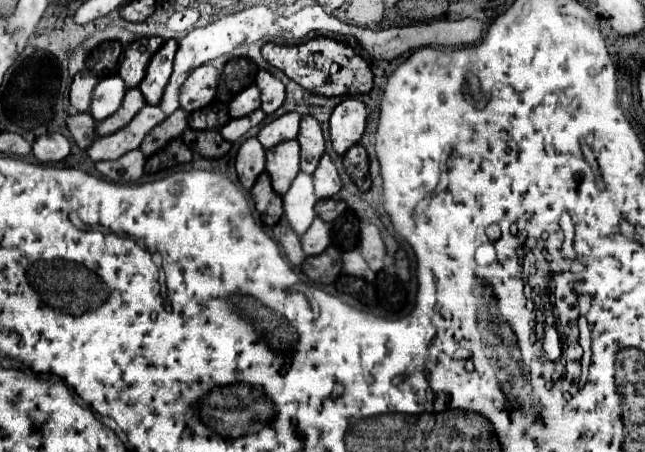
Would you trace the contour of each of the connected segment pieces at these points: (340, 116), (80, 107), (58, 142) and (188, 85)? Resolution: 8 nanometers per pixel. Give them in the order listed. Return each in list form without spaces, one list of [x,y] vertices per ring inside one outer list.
[[[346,99],[334,109],[330,117],[330,141],[338,155],[344,155],[362,139],[366,119],[368,109],[358,99]]]
[[[76,75],[70,87],[70,103],[76,111],[80,113],[88,113],[90,111],[90,101],[92,101],[92,93],[96,87],[96,79],[92,75]]]
[[[44,135],[34,143],[34,157],[42,163],[56,163],[70,155],[70,141],[60,135]]]
[[[202,65],[202,67],[194,69],[180,89],[180,107],[186,113],[206,107],[214,99],[216,87],[218,87],[216,67]]]

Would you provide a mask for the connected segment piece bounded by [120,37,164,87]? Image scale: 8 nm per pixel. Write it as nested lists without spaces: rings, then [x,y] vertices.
[[[144,37],[138,39],[134,43],[130,43],[130,47],[126,49],[122,63],[120,63],[120,77],[124,79],[126,87],[138,87],[144,73],[146,73],[146,65],[150,63],[150,57],[162,47],[164,39],[160,37]]]

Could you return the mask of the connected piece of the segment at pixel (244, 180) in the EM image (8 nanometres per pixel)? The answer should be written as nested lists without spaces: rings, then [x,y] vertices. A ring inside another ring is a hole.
[[[250,137],[242,143],[242,147],[236,155],[236,171],[238,171],[240,183],[246,189],[252,189],[258,175],[264,171],[264,165],[266,165],[264,155],[266,155],[266,151],[256,137]]]

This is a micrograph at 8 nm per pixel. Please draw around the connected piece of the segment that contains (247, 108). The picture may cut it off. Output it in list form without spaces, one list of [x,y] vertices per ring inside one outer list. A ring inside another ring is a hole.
[[[256,85],[244,89],[236,99],[230,103],[230,117],[244,117],[250,115],[260,107],[260,89]]]

